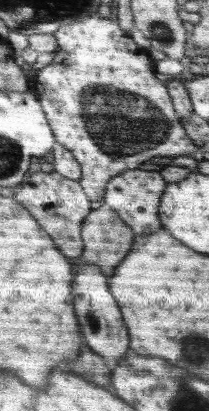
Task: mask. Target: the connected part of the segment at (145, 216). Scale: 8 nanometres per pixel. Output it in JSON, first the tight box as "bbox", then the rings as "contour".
{"bbox":[101,168,166,235],"contour":[[[140,168],[126,171],[124,175],[117,175],[112,179],[101,199],[108,206],[117,211],[126,224],[138,231],[138,235],[150,235],[162,229],[162,223],[158,219],[158,207],[160,197],[166,189],[166,181],[158,171],[152,171],[150,175],[142,175]]]}

